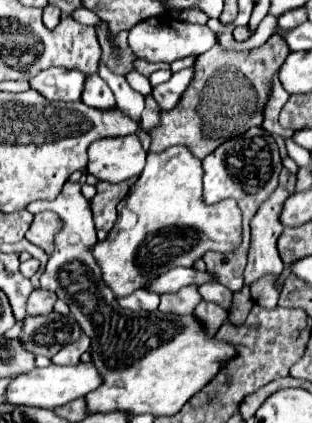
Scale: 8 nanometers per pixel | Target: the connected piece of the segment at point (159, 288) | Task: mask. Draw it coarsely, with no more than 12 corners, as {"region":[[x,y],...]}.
{"region":[[172,268],[146,284],[154,294],[176,292],[182,286],[202,286],[214,278],[194,268]]}

